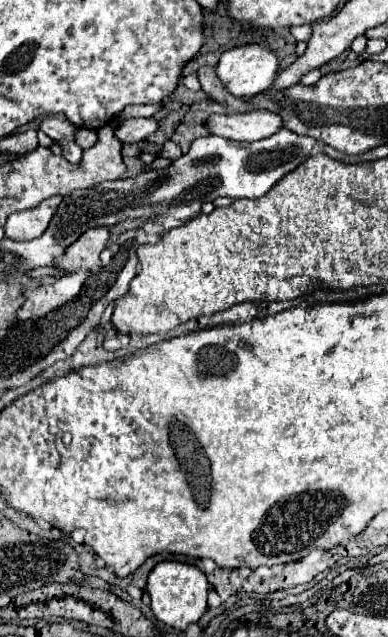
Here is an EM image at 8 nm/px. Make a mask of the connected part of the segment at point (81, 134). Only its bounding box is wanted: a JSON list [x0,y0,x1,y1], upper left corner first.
[77,128,97,148]

